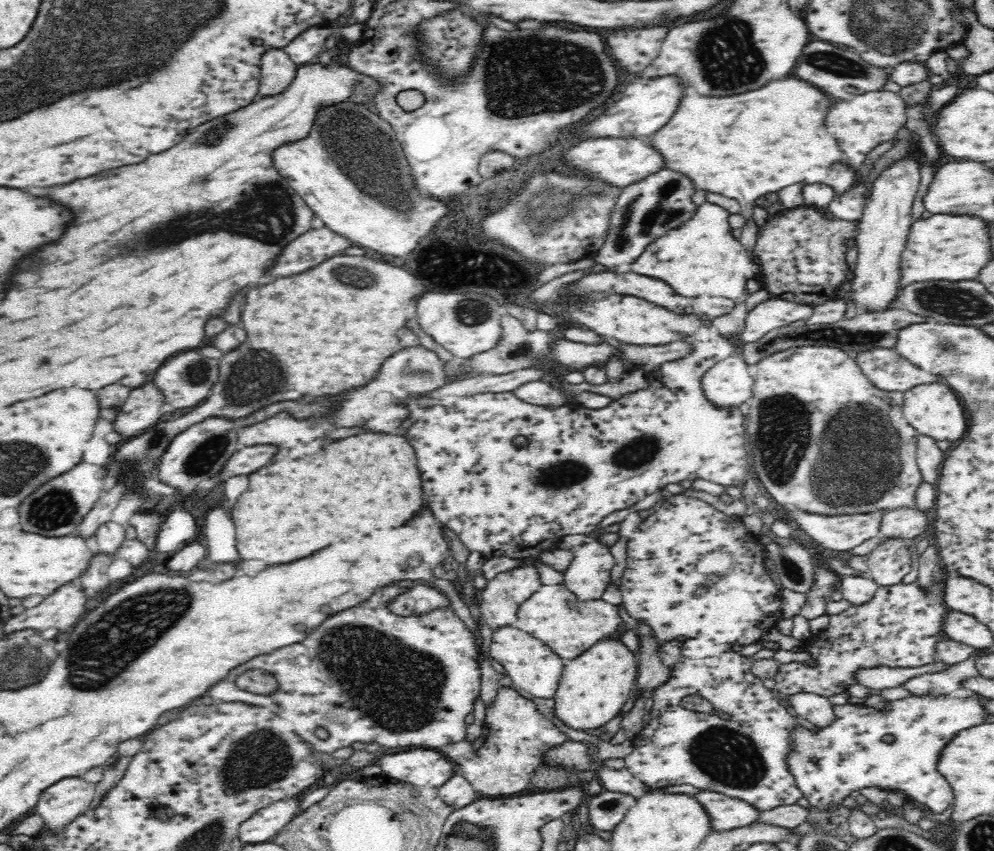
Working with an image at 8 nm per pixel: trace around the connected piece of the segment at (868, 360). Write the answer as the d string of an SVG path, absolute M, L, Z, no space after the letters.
M895 347L859 352L856 362L866 378L885 393L904 393L920 384L941 382L940 377L926 373L911 364Z

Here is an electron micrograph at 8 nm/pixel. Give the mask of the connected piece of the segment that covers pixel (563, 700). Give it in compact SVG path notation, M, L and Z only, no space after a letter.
M603 639L585 650L578 658L568 659L562 672L560 684L554 696L554 712L562 722L576 730L600 728L612 720L621 710L629 706L631 692L636 688L639 661L621 640Z

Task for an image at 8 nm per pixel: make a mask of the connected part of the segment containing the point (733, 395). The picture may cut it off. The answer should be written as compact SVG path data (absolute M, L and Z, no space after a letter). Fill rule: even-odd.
M732 355L717 363L702 384L704 393L712 403L727 407L748 402L752 397L754 382L750 366L742 357Z

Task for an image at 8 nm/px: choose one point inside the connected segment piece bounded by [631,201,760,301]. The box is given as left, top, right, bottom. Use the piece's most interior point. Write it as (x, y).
(702, 256)

